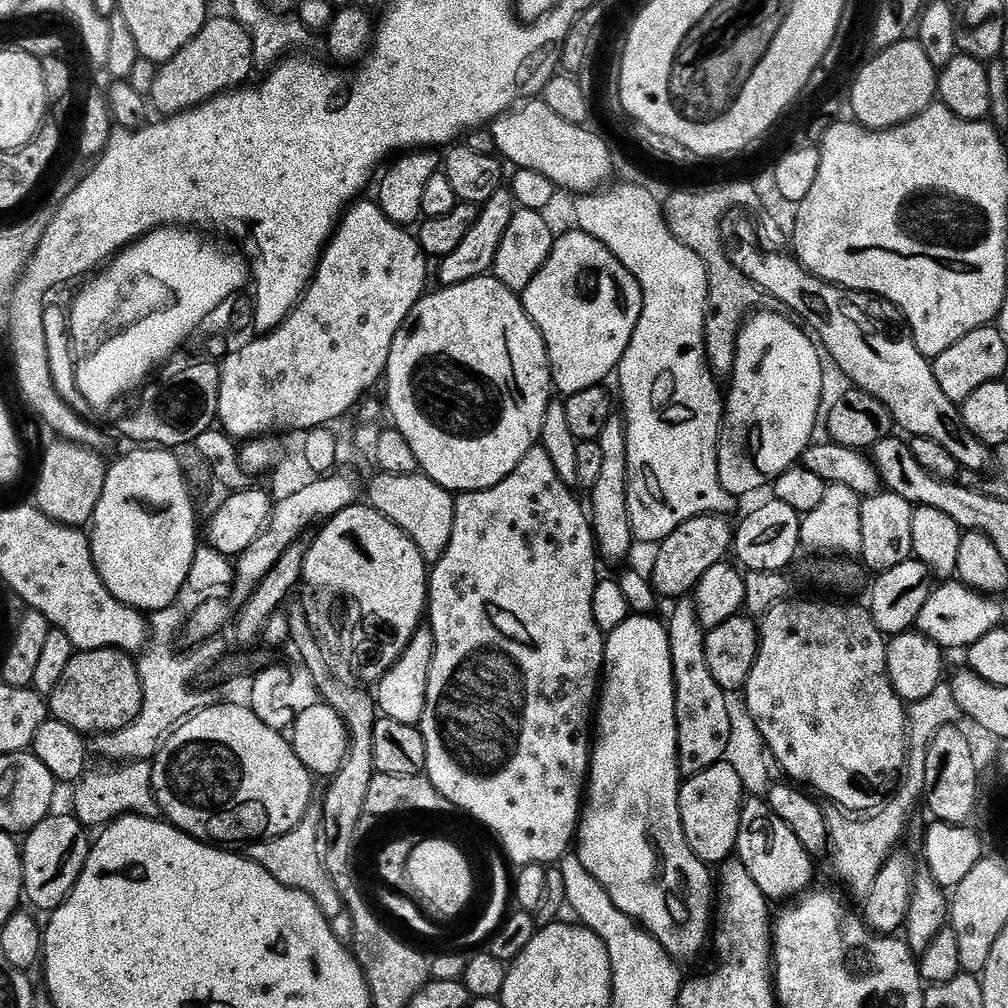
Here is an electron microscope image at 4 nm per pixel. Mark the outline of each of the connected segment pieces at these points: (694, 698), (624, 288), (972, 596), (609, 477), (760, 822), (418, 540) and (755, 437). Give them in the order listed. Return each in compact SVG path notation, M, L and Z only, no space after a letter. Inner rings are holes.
M680 598L668 612L666 627L669 640L670 666L673 672L674 718L676 719L676 766L681 777L687 778L705 769L706 766L719 763L723 759L724 748L728 737L734 731L732 716L728 713L728 700L725 689L710 674L710 666L706 666L706 650L704 649L704 633L706 629L698 622L698 614L694 610L691 598Z
M569 228L569 232L561 236L559 233L553 239L546 262L542 262L538 274L534 274L534 278L526 282L523 292L519 293L526 314L540 331L546 346L552 383L560 394L586 390L586 386L607 381L607 376L609 379L615 373L642 310L642 294L634 274L630 274L630 270L626 270L610 249L598 242L598 238L586 234L581 228Z
M948 578L929 591L926 602L922 602L922 610L918 610L915 631L921 632L926 638L930 638L941 649L960 648L967 649L969 644L973 644L982 634L986 634L990 629L997 627L1004 616L1000 609L999 599L991 595L976 592L973 588L967 588L960 583L959 579Z
M619 415L608 417L606 426L602 426L600 435L596 437L598 447L602 449L602 467L598 478L592 484L592 508L590 504L590 523L594 543L599 555L608 560L620 560L634 545L632 527L628 521L626 510L626 486L628 475L626 474L626 438L624 437L624 422Z
M749 795L740 806L734 856L742 866L746 866L746 874L750 874L758 890L762 890L769 901L787 901L811 885L808 883L812 880L813 857L803 848L790 826L772 812L767 801L759 796Z
M380 472L369 486L366 500L371 507L382 513L390 522L397 524L412 539L418 554L422 554L425 562L436 561L446 550L454 518L454 496L423 472Z
M783 311L755 312L741 323L736 334L732 371L726 380L728 388L726 384L722 396L720 439L716 441L718 482L722 482L733 498L740 498L763 484L764 487L771 485L782 470L793 467L804 447L813 439L812 431L816 424L818 428L818 417L822 412L820 395L824 392L824 368L820 365L821 349L814 343L813 337Z

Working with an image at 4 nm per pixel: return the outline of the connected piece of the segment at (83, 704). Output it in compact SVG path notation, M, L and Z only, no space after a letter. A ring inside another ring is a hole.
M85 648L73 651L70 662L66 662L66 670L62 670L62 678L58 678L58 686L54 686L50 694L50 700L51 719L66 722L66 726L76 732L117 732L129 724L140 709L140 679L136 660L120 648ZM112 696L120 704L108 704Z

